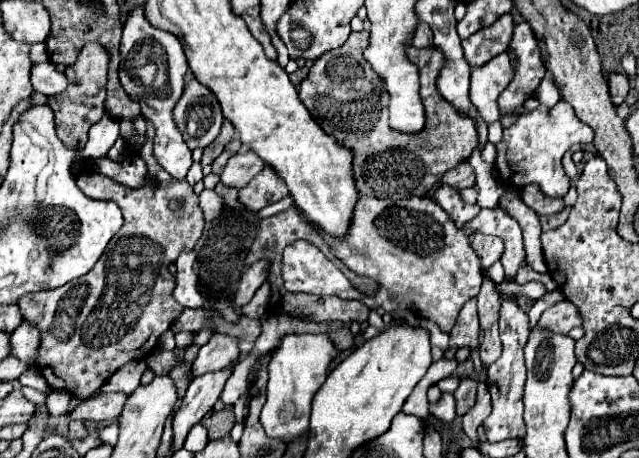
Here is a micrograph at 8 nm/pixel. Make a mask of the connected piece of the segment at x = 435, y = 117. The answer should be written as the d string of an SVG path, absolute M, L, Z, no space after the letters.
M357 31L349 35L343 47L321 55L299 85L299 97L321 129L353 153L353 177L361 195L377 199L427 197L449 169L467 161L477 149L479 137L475 123L461 117L435 89L435 79L445 63L441 51L435 47L411 47L409 57L421 71L421 99L425 105L427 123L417 135L391 131L389 109L385 97L381 97L379 79L363 59L367 41L369 31Z

